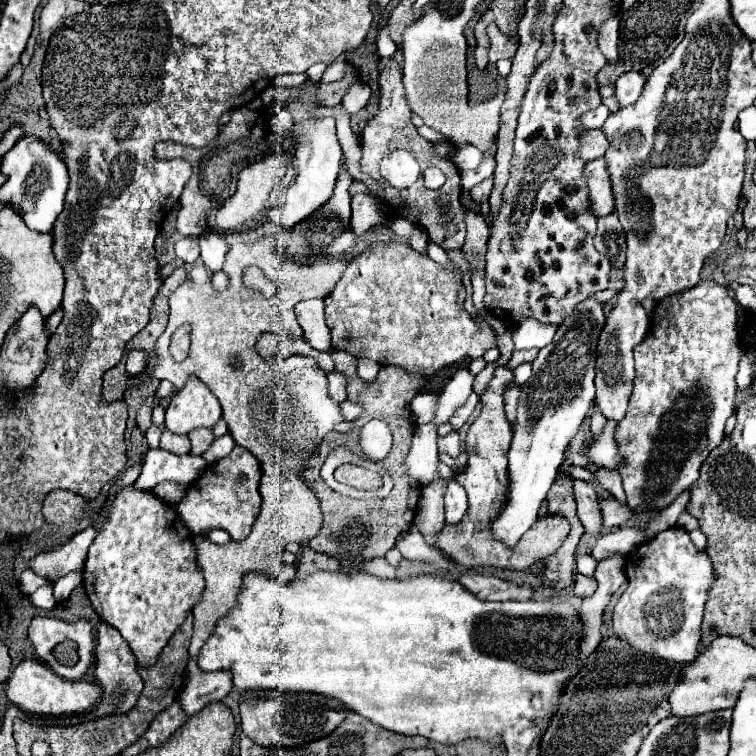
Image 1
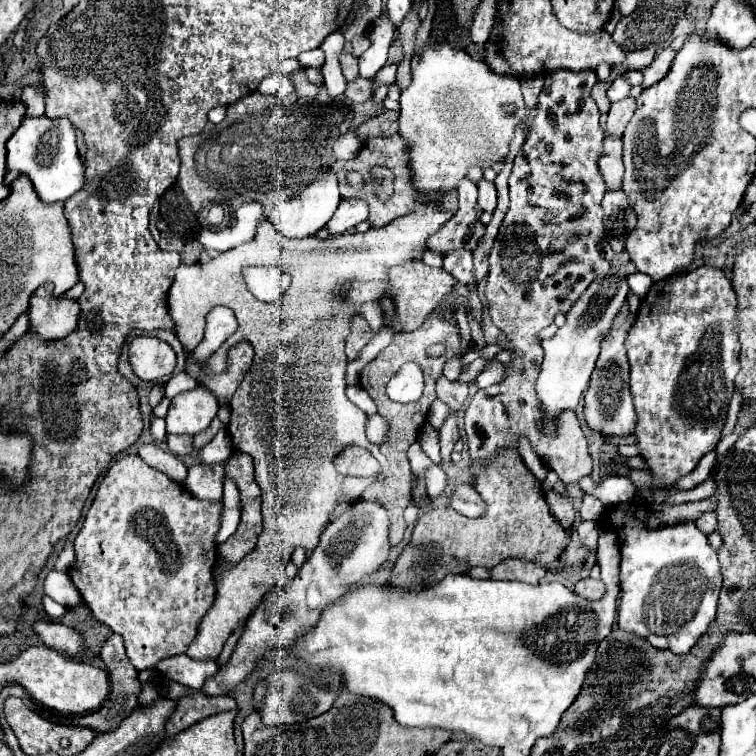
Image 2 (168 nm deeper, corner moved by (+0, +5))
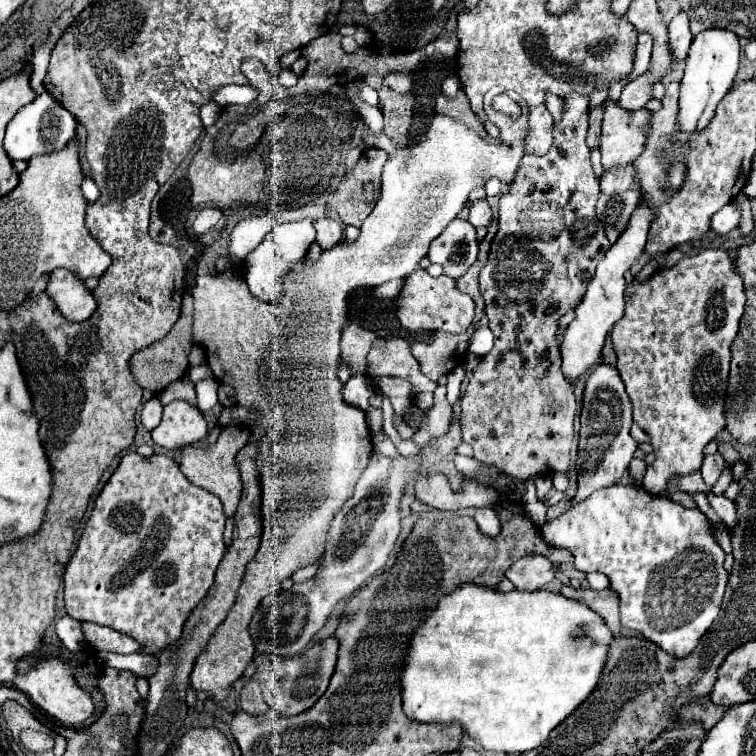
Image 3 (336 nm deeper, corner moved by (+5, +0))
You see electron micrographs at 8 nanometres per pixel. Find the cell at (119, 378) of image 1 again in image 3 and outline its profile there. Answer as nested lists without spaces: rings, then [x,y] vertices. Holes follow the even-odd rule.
[[[185,294],[183,296],[181,318],[173,324],[171,332],[163,340],[151,344],[149,348],[139,350],[133,356],[133,360],[131,360],[131,372],[133,372],[135,380],[141,384],[141,388],[149,390],[151,394],[157,394],[163,388],[167,388],[171,382],[179,380],[187,372],[187,368],[189,368],[187,356],[189,356],[191,348],[193,348],[193,330],[191,330],[191,324],[193,324],[193,298],[189,294]],[[161,376],[163,376],[163,384],[161,384]]]

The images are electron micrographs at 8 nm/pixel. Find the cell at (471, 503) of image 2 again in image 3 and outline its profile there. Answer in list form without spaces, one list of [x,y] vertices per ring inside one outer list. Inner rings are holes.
[[[479,508],[477,514],[475,514],[475,522],[477,522],[479,528],[483,530],[483,534],[487,534],[487,536],[491,536],[491,538],[497,538],[497,536],[499,536],[501,522],[499,522],[495,510],[491,510],[491,508]]]

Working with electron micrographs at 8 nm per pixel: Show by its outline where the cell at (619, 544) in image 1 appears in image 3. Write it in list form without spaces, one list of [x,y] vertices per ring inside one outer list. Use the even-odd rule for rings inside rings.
[[[707,494],[713,510],[723,518],[723,522],[733,530],[735,522],[737,522],[737,514],[735,514],[735,502],[723,496],[715,496],[715,494]]]

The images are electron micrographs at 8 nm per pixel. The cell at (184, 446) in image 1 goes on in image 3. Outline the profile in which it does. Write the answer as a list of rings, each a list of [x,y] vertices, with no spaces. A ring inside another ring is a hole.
[[[227,426],[221,432],[219,440],[215,442],[215,448],[213,446],[209,446],[209,448],[185,446],[183,454],[181,454],[181,472],[187,474],[187,478],[191,478],[193,484],[203,486],[211,494],[215,494],[221,500],[227,518],[233,518],[239,498],[241,498],[241,476],[239,476],[239,468],[235,466],[235,456],[249,442],[249,436],[251,436],[251,432],[245,426]]]

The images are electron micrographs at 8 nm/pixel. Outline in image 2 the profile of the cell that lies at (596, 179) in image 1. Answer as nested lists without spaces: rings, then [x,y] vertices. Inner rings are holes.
[[[604,139],[604,151],[600,155],[600,173],[606,181],[606,189],[620,189],[624,163],[622,163],[622,141],[620,139]]]

